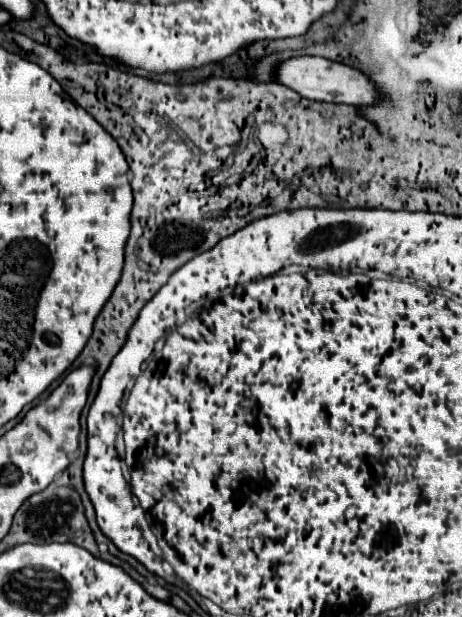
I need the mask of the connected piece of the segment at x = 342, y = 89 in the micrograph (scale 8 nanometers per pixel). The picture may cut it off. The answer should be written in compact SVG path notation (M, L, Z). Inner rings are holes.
M300 55L300 57L290 57L286 61L280 61L274 71L274 79L298 95L306 99L316 99L316 101L330 101L330 103L344 103L344 105L372 105L378 101L378 93L374 83L368 81L368 77L348 65L324 59L324 57L310 57L310 55Z

